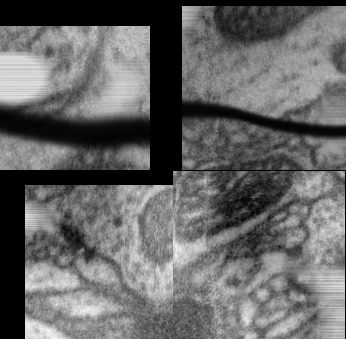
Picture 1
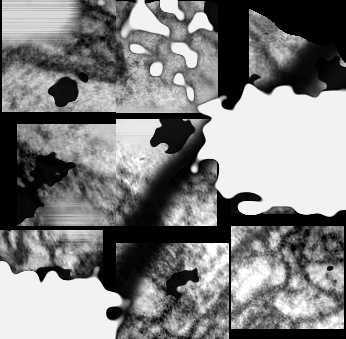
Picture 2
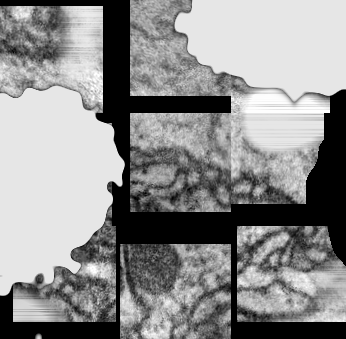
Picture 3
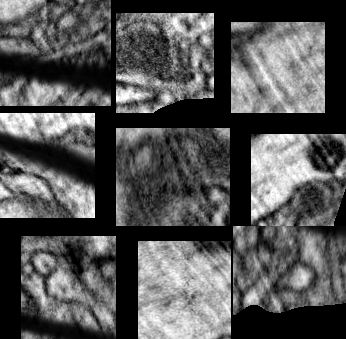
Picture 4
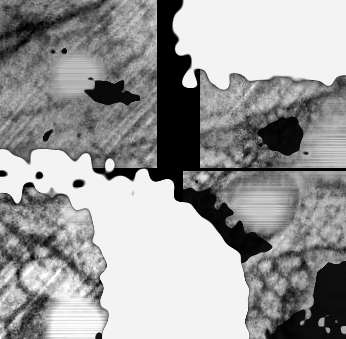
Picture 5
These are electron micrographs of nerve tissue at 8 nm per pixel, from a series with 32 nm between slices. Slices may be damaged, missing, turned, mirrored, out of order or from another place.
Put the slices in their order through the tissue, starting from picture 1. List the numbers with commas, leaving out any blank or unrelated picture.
1, 4, 3, 2, 5

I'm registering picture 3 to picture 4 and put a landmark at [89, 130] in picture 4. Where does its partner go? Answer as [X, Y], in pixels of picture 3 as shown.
[164, 149]

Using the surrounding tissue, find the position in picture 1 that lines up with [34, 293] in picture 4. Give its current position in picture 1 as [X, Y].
[299, 161]

